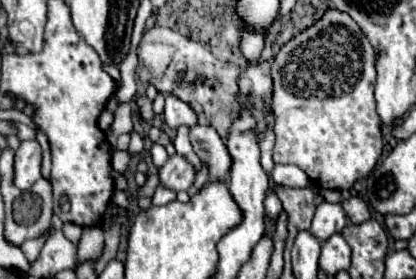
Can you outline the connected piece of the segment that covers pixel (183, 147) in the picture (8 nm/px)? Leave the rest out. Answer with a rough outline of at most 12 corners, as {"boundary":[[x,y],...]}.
{"boundary":[[188,127],[176,129],[174,147],[176,153],[188,157],[196,169],[200,169],[200,159],[196,157],[190,141]]}

